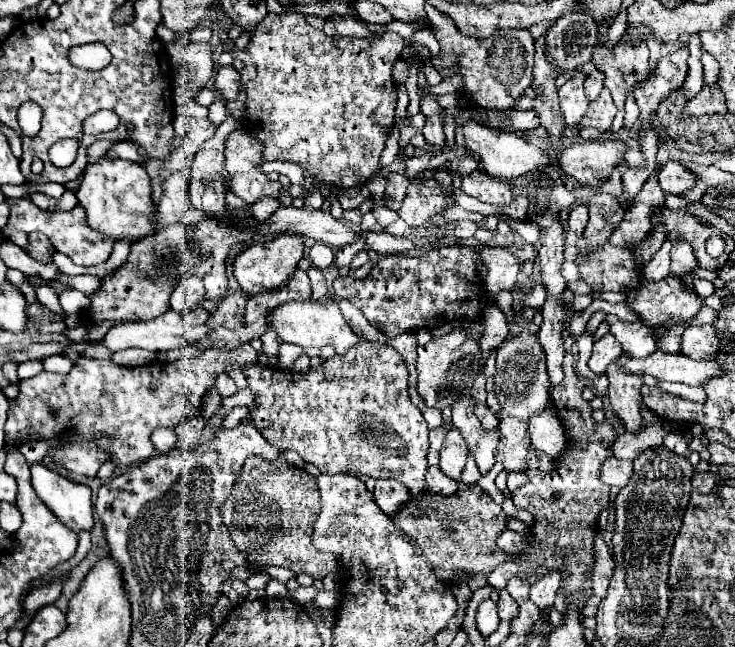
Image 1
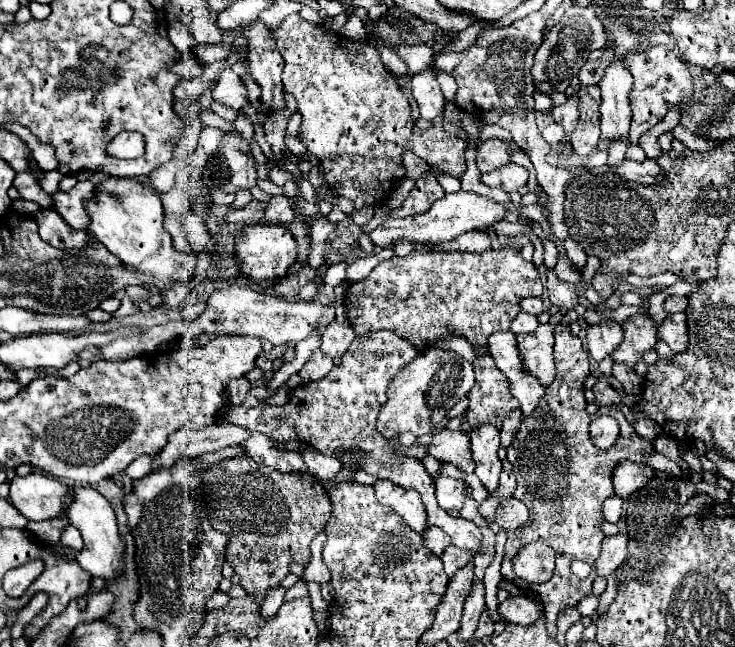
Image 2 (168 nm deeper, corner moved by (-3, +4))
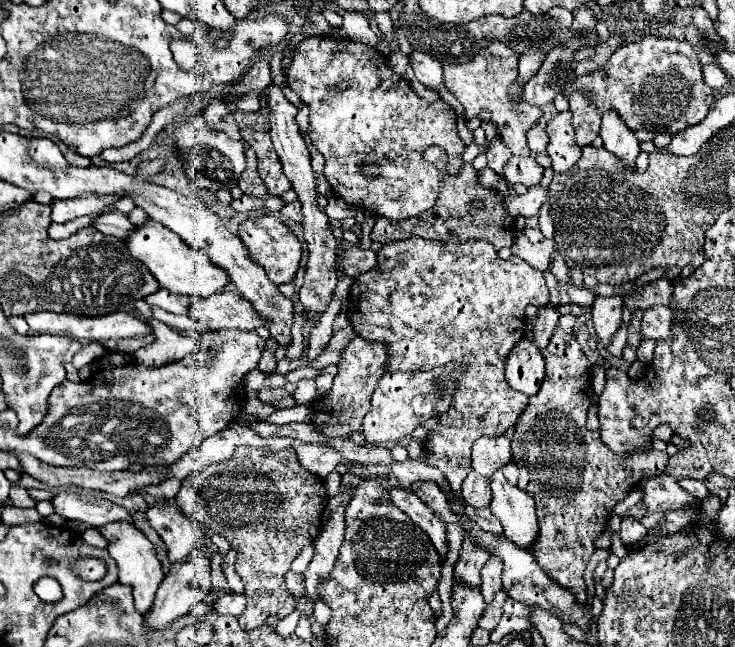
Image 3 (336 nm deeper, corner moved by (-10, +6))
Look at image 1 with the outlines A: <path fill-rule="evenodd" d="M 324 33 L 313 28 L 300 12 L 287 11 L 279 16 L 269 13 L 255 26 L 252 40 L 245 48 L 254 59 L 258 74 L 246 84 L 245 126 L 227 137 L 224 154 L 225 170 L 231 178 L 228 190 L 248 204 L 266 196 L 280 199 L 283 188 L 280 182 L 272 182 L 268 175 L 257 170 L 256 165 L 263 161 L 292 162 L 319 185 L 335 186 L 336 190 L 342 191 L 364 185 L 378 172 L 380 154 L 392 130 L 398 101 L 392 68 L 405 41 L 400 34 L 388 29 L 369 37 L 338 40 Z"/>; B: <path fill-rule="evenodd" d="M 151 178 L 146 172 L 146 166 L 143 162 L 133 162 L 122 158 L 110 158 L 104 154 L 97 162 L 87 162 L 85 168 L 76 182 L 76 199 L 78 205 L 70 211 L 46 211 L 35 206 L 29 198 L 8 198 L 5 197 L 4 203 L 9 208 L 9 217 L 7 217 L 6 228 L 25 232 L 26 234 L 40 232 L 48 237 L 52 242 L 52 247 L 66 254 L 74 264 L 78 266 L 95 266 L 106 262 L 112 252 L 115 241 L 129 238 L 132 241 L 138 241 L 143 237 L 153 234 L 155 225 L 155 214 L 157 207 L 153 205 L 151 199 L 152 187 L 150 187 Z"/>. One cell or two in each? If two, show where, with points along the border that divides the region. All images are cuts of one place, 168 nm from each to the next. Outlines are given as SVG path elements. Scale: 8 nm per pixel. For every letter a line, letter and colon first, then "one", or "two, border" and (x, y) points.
A: two, border (243, 128), (261, 145), (261, 158), (263, 160)
B: two, border (78, 203), (85, 210), (88, 222), (104, 236), (114, 241)

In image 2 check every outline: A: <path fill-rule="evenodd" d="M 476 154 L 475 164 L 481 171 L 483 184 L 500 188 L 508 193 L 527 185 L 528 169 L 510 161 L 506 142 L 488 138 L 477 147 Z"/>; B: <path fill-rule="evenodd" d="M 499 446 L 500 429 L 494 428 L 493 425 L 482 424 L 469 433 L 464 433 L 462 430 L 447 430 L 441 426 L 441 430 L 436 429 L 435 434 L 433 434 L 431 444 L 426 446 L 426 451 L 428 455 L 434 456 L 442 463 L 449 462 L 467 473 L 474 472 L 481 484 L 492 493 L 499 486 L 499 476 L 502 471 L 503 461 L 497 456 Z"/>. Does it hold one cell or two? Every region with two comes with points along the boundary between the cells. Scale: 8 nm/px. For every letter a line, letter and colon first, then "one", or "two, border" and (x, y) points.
A: two, border (510, 161), (495, 168), (481, 175)
B: two, border (468, 433), (471, 457), (475, 464), (474, 471)

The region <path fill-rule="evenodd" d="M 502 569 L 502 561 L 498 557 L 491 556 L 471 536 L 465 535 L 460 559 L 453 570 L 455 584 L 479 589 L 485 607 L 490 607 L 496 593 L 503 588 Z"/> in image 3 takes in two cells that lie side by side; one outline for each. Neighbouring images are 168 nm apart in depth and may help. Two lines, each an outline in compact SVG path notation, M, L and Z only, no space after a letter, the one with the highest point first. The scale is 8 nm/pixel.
M465 535L460 550L460 559L453 570L455 584L463 584L471 589L480 589L481 568L490 557L491 555L486 549L479 547L471 536Z
M496 556L488 558L484 567L481 568L481 585L479 591L483 596L485 607L491 606L494 596L503 588L503 582L501 581L502 569L502 561Z

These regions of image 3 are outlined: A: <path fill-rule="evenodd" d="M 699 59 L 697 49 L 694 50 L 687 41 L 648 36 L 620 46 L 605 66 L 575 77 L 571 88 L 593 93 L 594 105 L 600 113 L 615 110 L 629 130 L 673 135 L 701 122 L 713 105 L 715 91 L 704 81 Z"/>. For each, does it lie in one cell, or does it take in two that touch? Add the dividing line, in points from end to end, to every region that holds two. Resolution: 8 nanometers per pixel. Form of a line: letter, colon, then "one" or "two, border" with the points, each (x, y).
A: one

